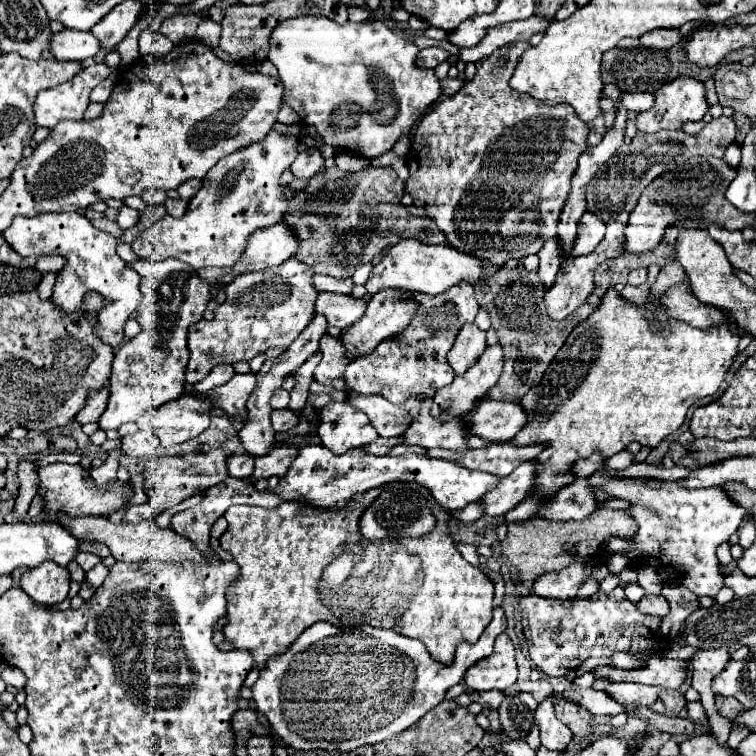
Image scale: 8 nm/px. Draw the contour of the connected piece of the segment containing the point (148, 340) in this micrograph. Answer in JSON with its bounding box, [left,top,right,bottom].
[98,259,210,429]

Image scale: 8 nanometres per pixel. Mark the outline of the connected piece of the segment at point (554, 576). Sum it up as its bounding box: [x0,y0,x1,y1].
[532,555,592,601]

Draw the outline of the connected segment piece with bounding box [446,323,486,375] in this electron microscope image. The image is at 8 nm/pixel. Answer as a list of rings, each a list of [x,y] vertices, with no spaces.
[[[466,323],[458,331],[454,347],[450,349],[446,359],[452,365],[452,369],[460,375],[464,373],[464,369],[468,369],[468,365],[472,365],[472,361],[476,361],[476,357],[480,357],[484,345],[486,345],[486,331],[482,331],[476,323]]]

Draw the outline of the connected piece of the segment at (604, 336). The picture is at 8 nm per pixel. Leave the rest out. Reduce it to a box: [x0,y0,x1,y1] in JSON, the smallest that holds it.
[504,261,740,521]

